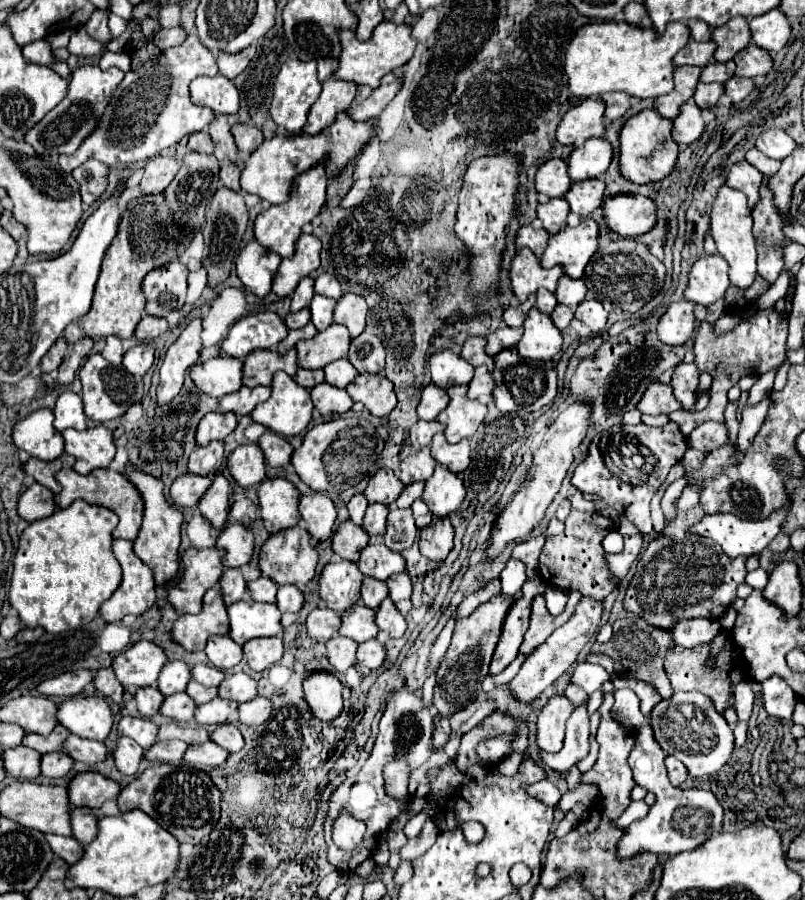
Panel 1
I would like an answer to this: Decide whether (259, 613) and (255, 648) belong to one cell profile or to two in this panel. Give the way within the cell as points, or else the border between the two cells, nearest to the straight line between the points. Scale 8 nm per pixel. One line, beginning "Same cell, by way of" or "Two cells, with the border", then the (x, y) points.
Two cells, with the border (244, 645), (248, 641), (250, 641), (250, 639), (277, 637), (281, 635)

